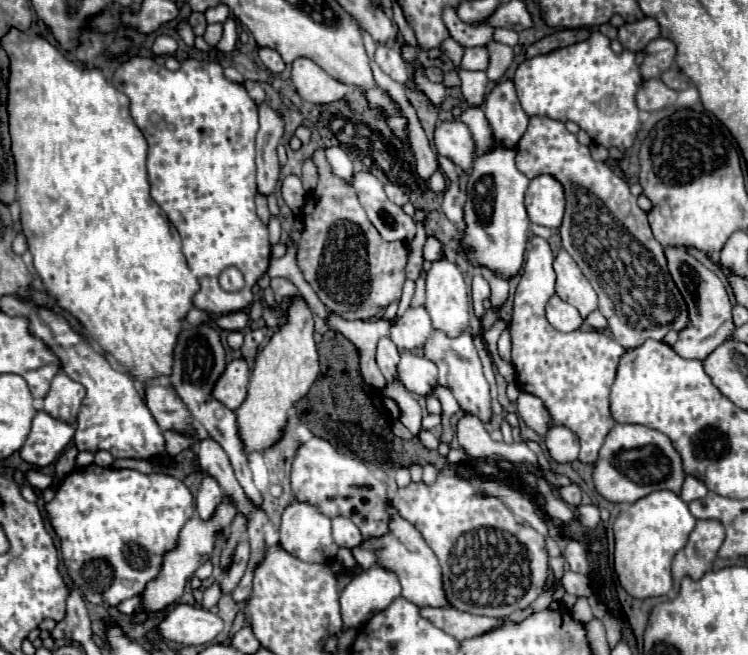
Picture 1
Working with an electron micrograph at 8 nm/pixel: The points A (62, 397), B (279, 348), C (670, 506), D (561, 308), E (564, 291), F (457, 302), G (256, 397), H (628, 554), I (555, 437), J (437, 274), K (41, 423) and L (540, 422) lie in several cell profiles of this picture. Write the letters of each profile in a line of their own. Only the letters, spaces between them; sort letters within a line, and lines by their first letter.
A
B G
C H
D
E
F J
I
K
L

